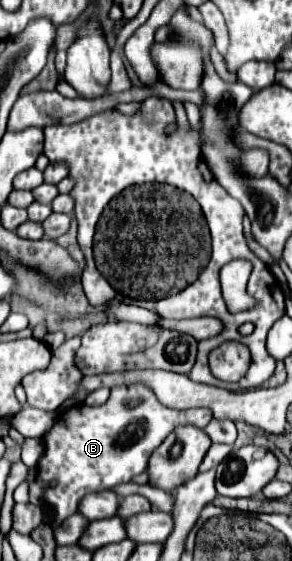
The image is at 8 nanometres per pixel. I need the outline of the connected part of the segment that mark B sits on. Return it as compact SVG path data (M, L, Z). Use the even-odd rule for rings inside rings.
M144 384L114 386L106 406L76 404L68 408L44 436L44 454L38 462L36 476L36 480L44 484L44 504L52 508L52 528L58 528L62 520L76 514L78 504L86 494L110 490L142 474L150 454L178 424L184 424L184 420L204 428L212 420L212 412L208 408L170 410L162 406L154 392ZM130 398L142 398L142 404L138 408L126 408L124 402ZM54 478L58 484L52 488L50 482Z

